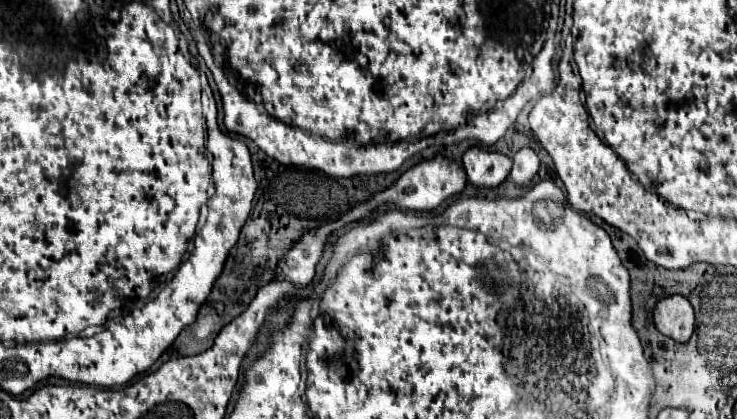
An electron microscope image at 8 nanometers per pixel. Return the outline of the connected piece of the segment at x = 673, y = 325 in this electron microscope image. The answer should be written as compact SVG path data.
M669 296L659 300L653 318L657 330L677 342L687 342L695 330L693 306L683 296Z

